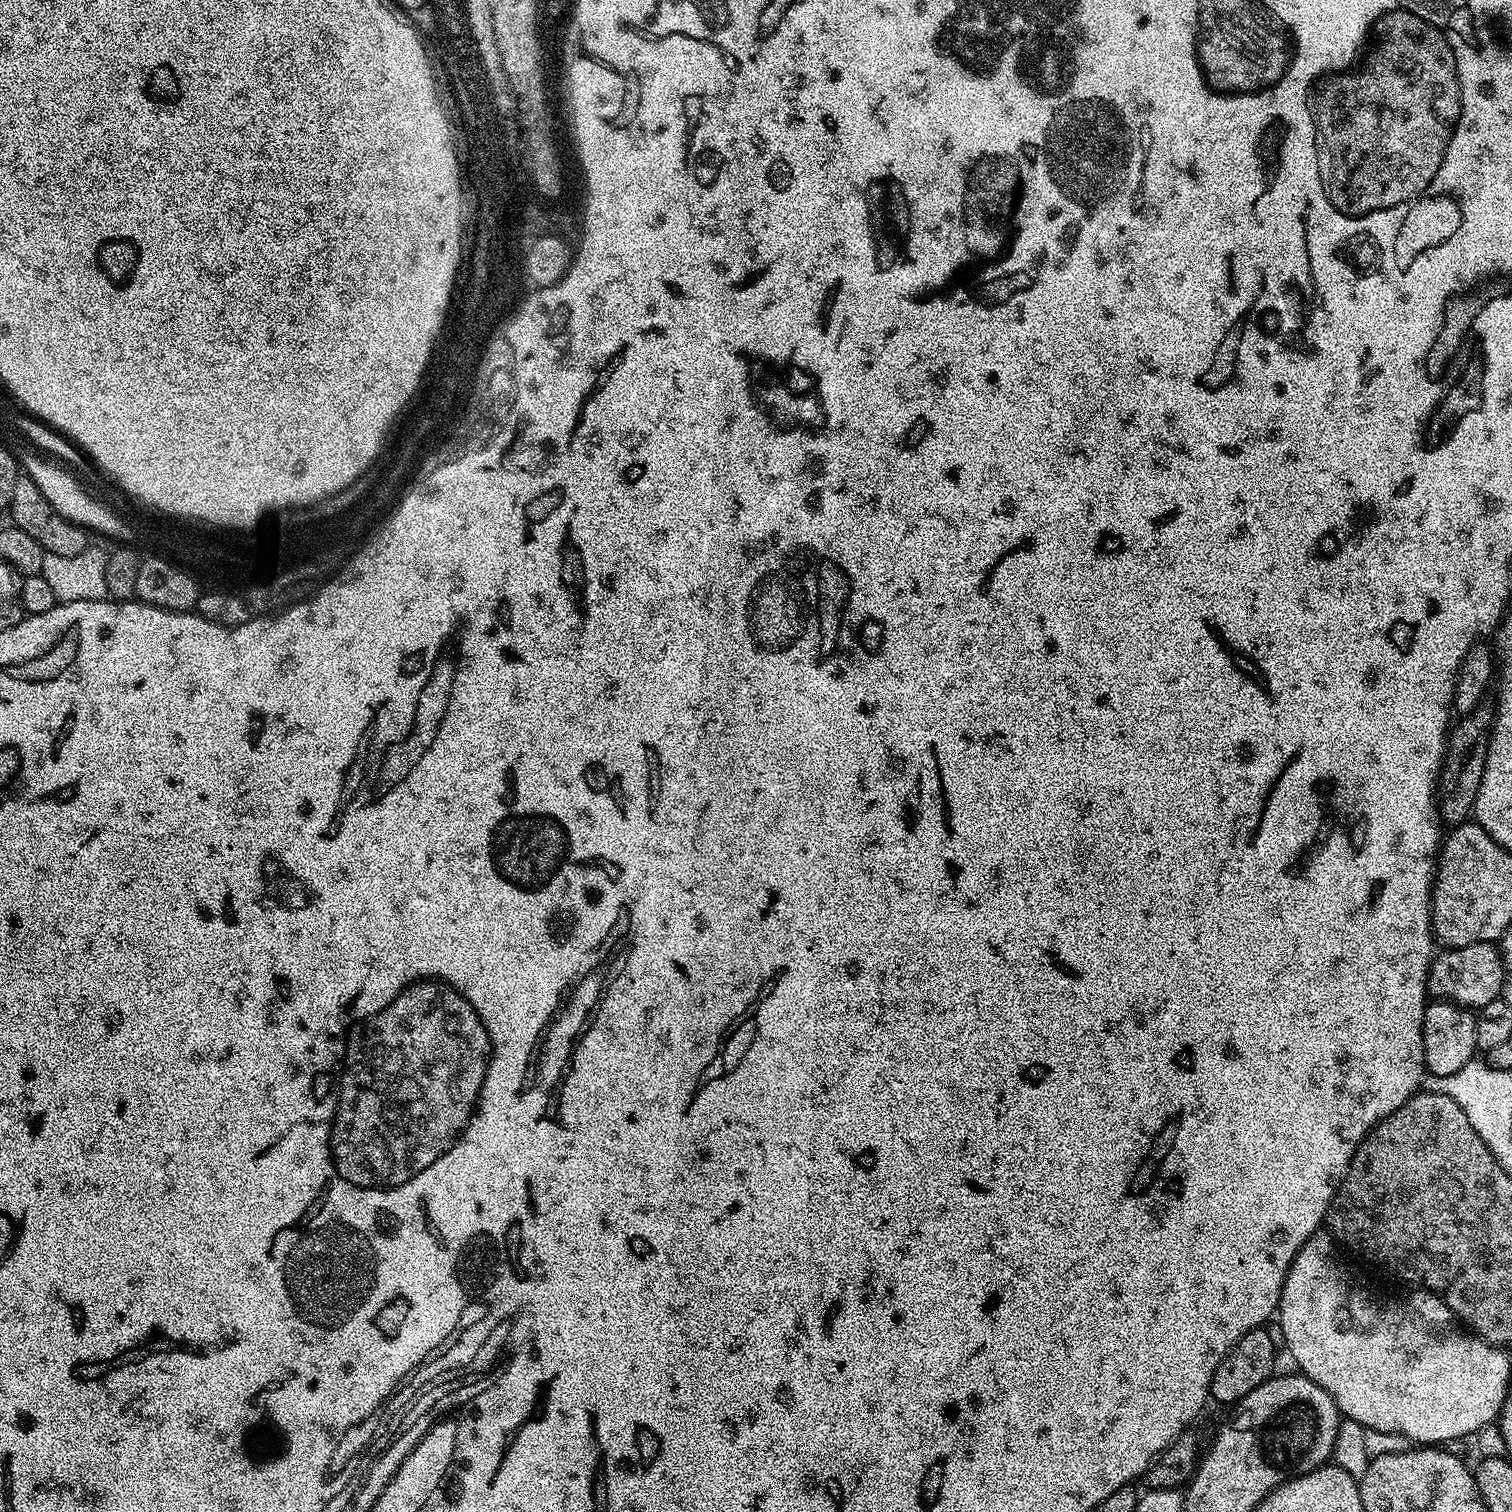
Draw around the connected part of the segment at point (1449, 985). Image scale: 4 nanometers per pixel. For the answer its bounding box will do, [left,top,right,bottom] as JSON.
[1428,942,1505,1010]

